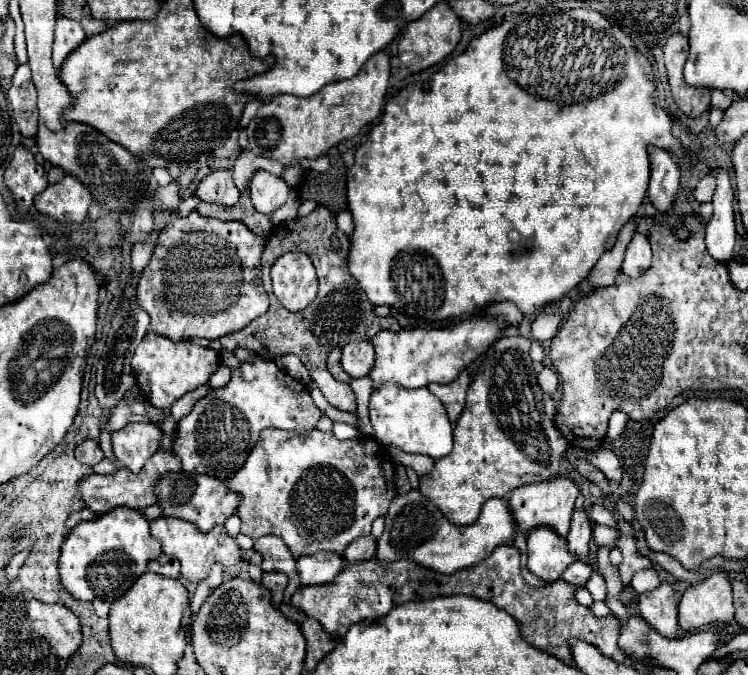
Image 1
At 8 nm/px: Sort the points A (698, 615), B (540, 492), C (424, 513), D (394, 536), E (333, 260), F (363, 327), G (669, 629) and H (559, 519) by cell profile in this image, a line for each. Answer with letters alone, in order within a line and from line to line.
A
B H
C D
E F
G

